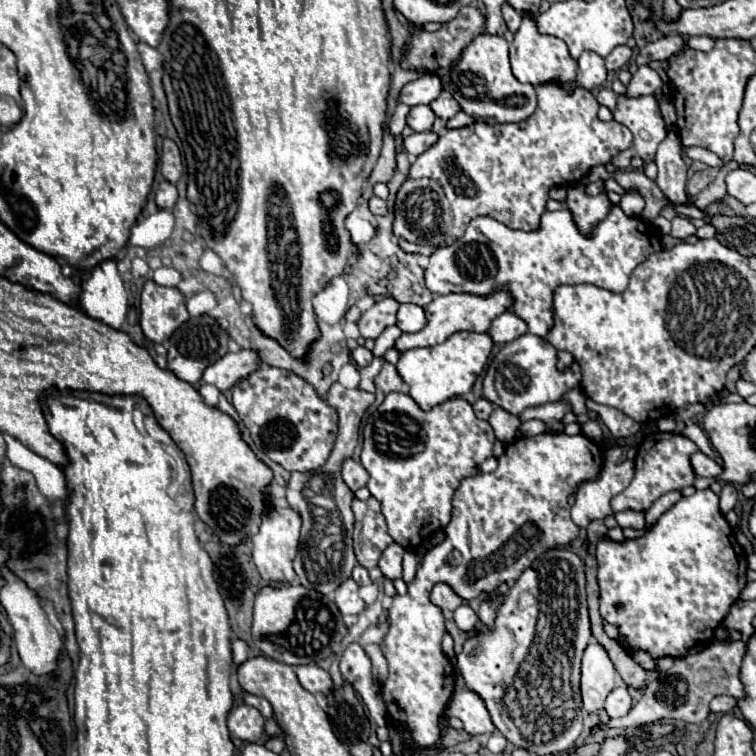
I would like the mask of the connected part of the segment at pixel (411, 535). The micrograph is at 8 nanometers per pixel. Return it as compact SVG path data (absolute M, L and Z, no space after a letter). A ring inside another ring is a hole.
M390 393L368 419L362 435L364 443L360 461L370 475L368 489L382 503L390 537L406 549L422 545L430 533L434 535L448 525L452 513L452 495L458 489L460 479L476 473L476 467L492 455L492 443L496 441L490 423L478 419L466 399L454 397L438 407L432 407L430 411L422 411L418 403L404 393Z

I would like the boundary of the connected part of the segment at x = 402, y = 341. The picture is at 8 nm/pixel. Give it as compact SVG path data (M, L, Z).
M494 291L490 295L470 295L470 293L438 295L426 307L426 319L428 319L426 327L418 333L404 333L396 341L396 349L406 351L406 349L414 349L414 347L432 347L432 345L438 345L438 343L446 341L456 331L484 333L484 331L488 331L492 319L496 319L498 315L508 311L512 307L512 303L514 303L514 299L512 299L510 291Z

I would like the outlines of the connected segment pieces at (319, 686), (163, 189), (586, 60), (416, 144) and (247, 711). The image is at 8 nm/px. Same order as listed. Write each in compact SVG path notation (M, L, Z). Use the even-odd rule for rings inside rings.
M300 665L300 667L296 667L296 675L298 675L302 687L310 693L326 693L326 691L332 691L332 687L334 687L330 673L316 665Z
M168 181L160 183L160 187L156 191L156 205L158 207L174 207L176 199L178 199L176 187L172 183L168 183Z
M584 51L578 59L578 83L584 89L596 89L606 81L606 67L604 67L604 59L592 51Z
M428 131L428 133L412 133L410 137L404 139L404 149L410 155L422 155L428 147L432 147L438 141L438 135Z
M248 705L234 707L228 715L228 730L232 737L248 743L260 743L264 737L264 717Z

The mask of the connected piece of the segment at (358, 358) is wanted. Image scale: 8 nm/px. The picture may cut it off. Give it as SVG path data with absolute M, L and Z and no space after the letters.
M362 345L352 351L352 357L354 357L354 361L356 361L360 367L366 367L366 365L372 363L372 351L368 351L368 349L362 347Z

